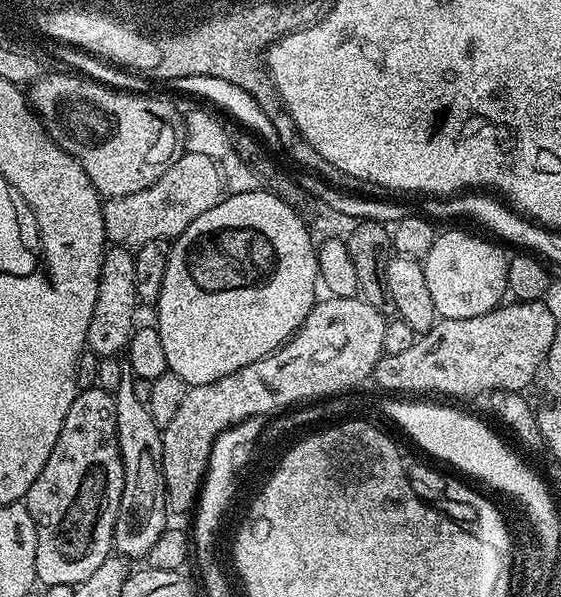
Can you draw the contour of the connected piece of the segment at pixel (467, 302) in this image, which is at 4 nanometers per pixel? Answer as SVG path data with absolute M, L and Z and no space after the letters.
M467 231L436 234L433 249L429 249L421 262L425 269L429 294L433 296L433 305L442 318L481 317L481 313L489 313L504 302L508 294L508 256L503 255L504 248L498 242L487 239L478 239Z

